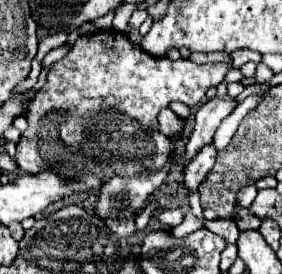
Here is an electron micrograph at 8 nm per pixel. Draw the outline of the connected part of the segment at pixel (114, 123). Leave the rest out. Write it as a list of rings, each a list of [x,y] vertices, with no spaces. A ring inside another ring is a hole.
[[[101,30],[79,38],[71,50],[49,68],[47,82],[29,104],[25,114],[29,126],[17,142],[17,164],[23,172],[29,174],[51,168],[63,178],[95,174],[103,182],[111,180],[111,176],[135,176],[135,172],[143,172],[145,168],[161,168],[171,154],[171,146],[169,138],[157,130],[157,114],[167,108],[171,100],[197,106],[211,86],[217,86],[225,80],[229,70],[239,70],[251,60],[259,62],[261,54],[251,50],[235,50],[231,52],[231,66],[225,62],[193,64],[191,60],[183,58],[155,58],[141,48],[133,48],[129,38],[117,30]]]

